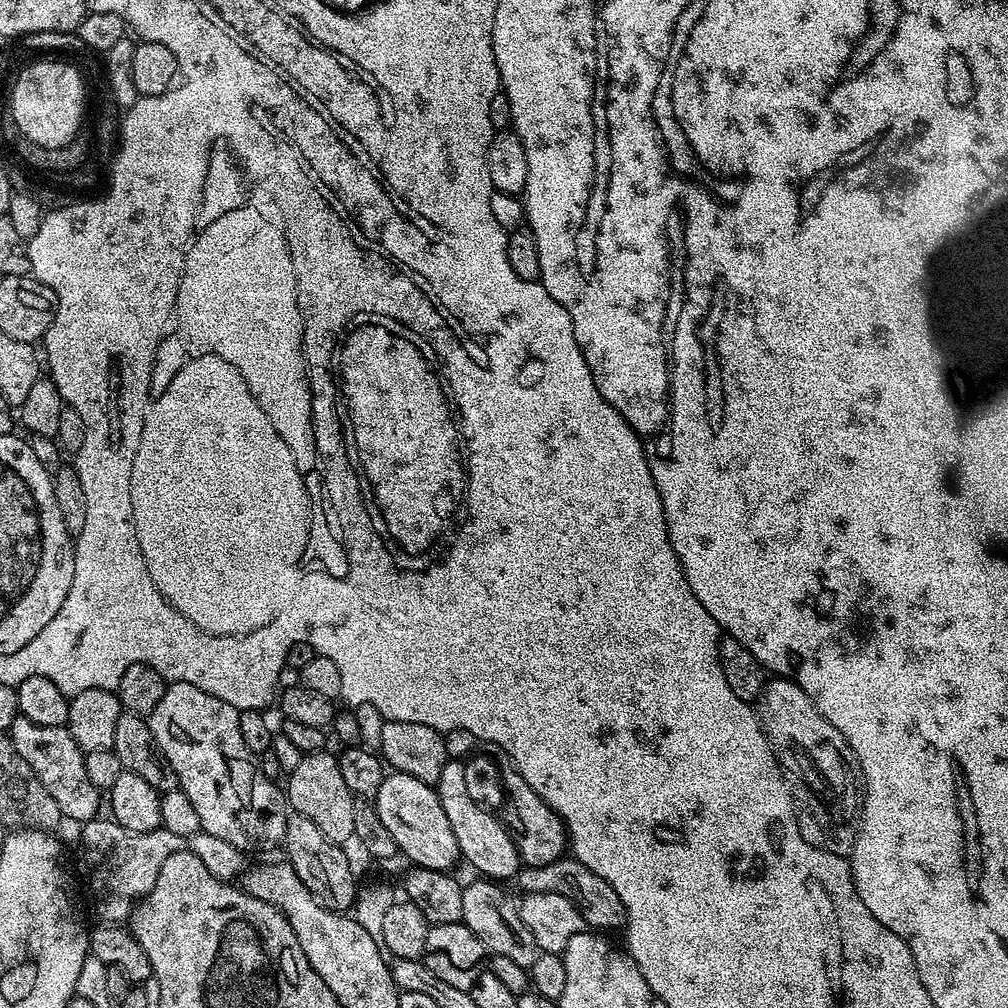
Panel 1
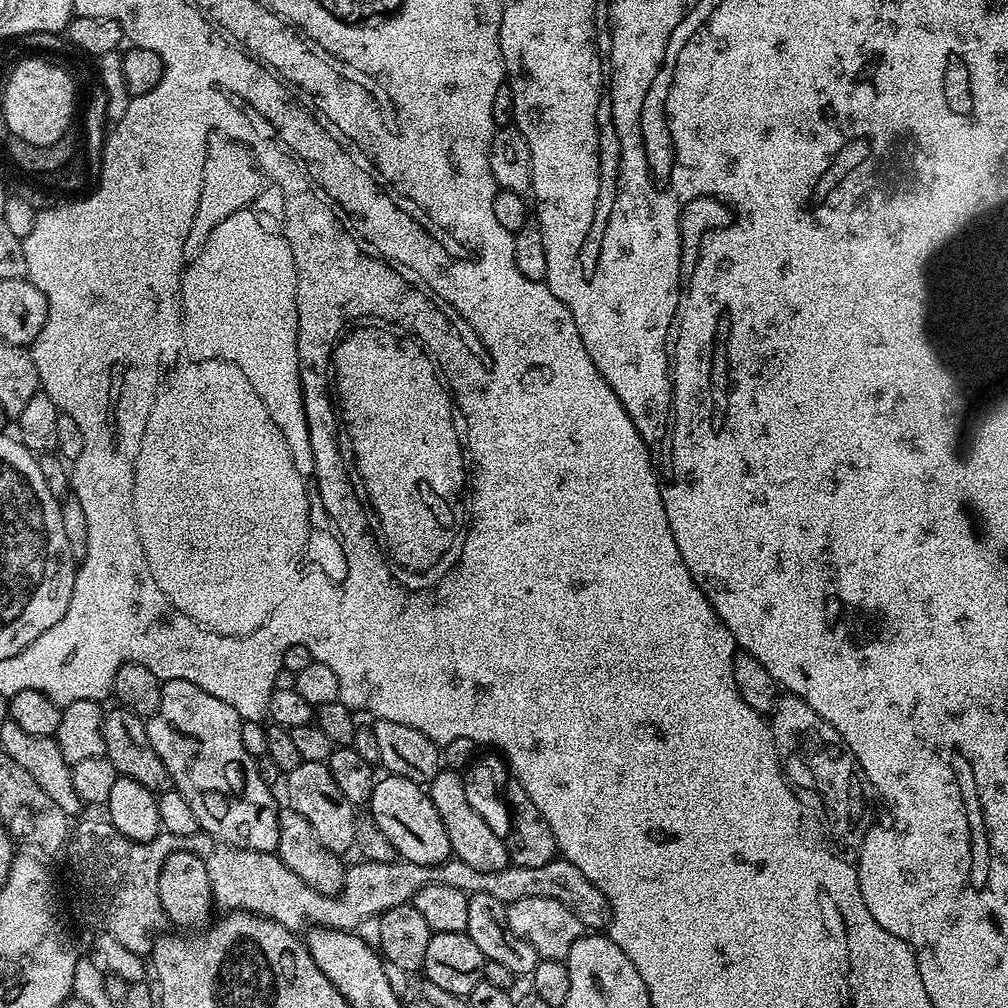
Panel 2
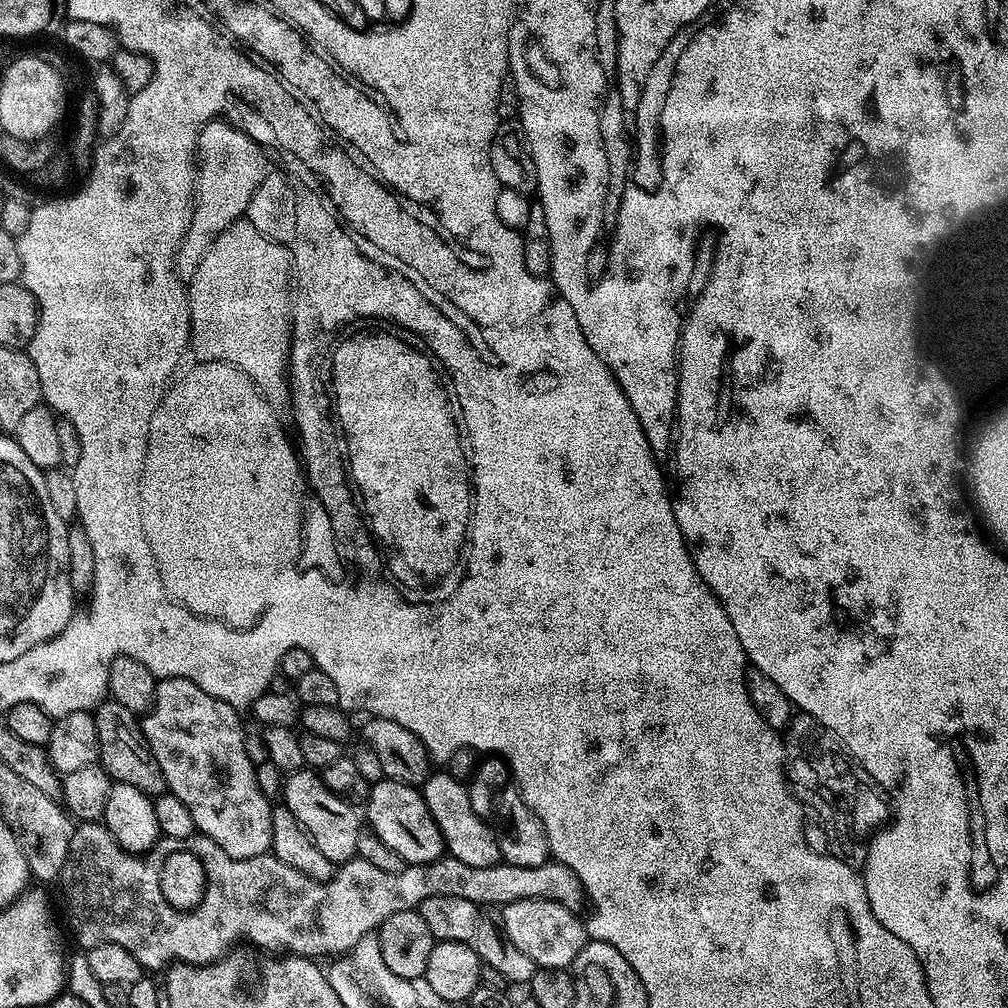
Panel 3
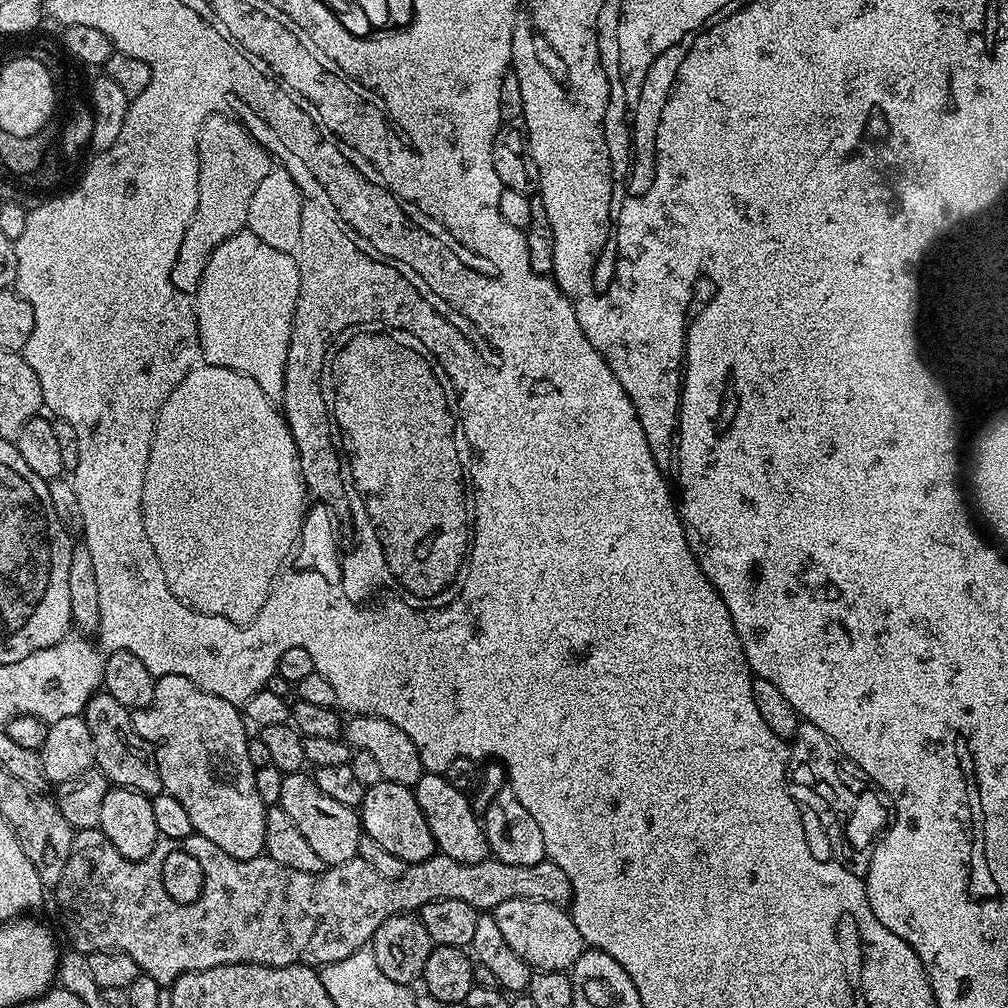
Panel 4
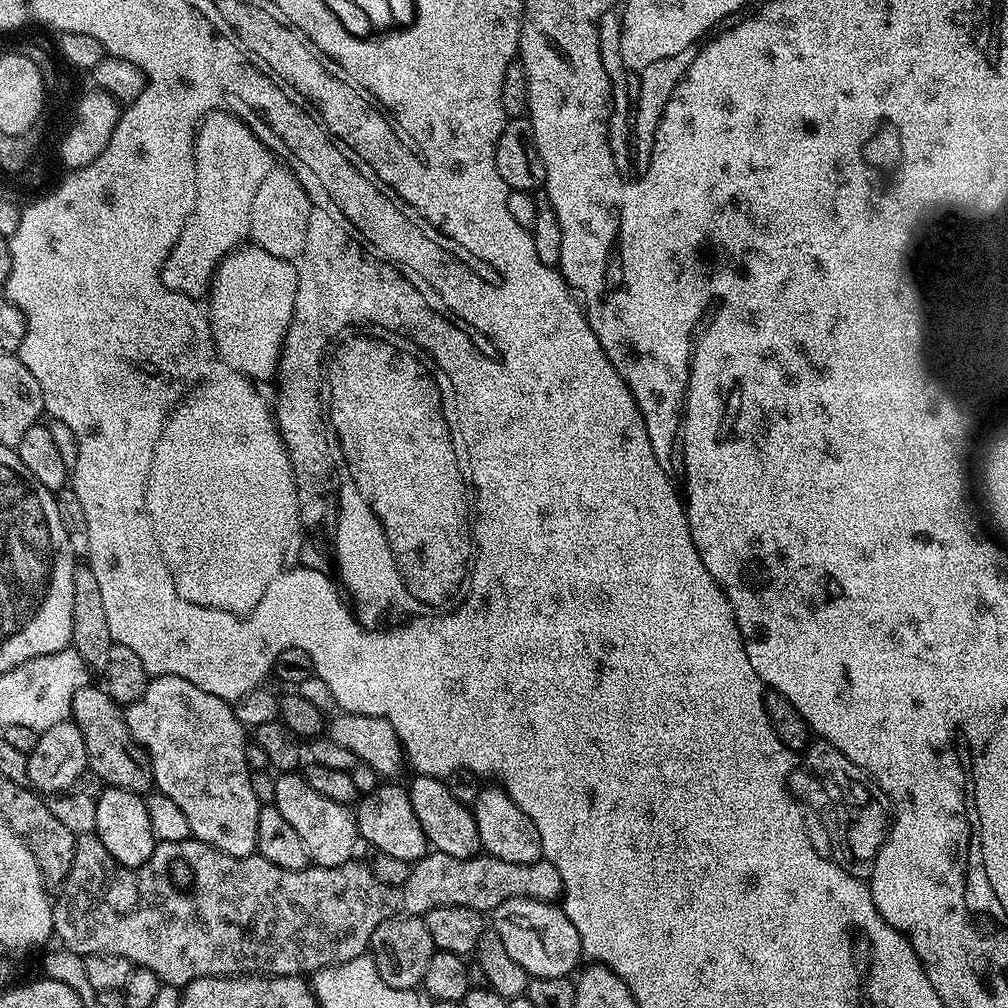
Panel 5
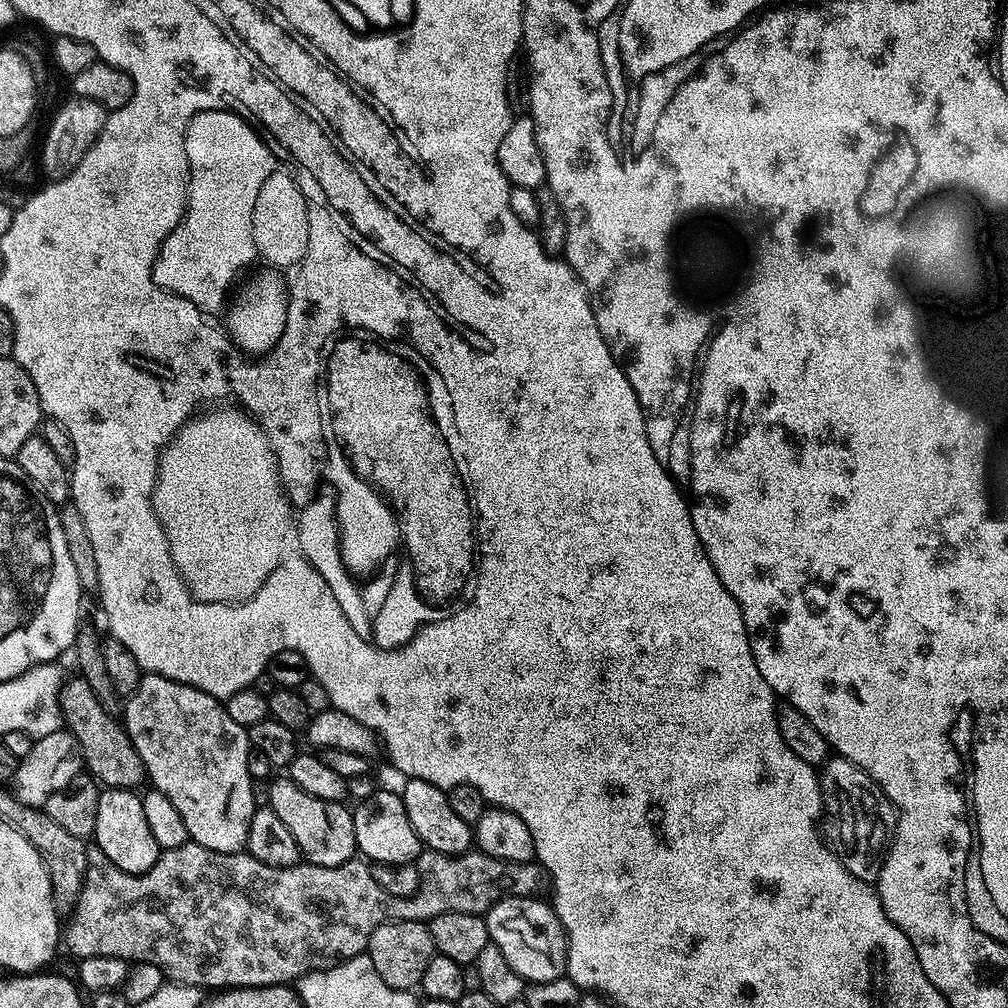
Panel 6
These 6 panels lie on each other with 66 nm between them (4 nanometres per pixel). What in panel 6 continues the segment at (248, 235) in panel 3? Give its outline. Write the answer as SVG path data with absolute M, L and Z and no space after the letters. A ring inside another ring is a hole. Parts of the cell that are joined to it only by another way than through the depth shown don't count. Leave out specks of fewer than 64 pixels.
M266 271L268 272L256 272L244 285L241 283L235 289L226 308L227 335L241 353L251 354L256 358L263 357L282 338L286 326L286 314L288 313L289 281L287 279L284 281L280 277L283 275L279 271ZM248 352L253 352L253 354Z

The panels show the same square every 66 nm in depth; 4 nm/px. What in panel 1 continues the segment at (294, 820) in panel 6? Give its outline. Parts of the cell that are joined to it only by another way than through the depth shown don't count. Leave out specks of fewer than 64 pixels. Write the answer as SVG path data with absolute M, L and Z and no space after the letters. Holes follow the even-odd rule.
M321 750L319 752L309 752L304 755L302 762L298 762L298 767L293 772L287 773L286 781L288 780L288 788L286 787L286 803L292 812L302 814L306 818L310 818L310 822L314 822L314 826L318 826L318 830L322 830L322 834L326 834L326 838L330 838L330 842L339 844L341 846L347 845L347 840L350 841L355 837L356 831L354 830L354 810L356 809L357 801L354 799L350 786L346 786L346 781L342 778L342 770L338 770L338 762L333 753L328 753L328 750Z

